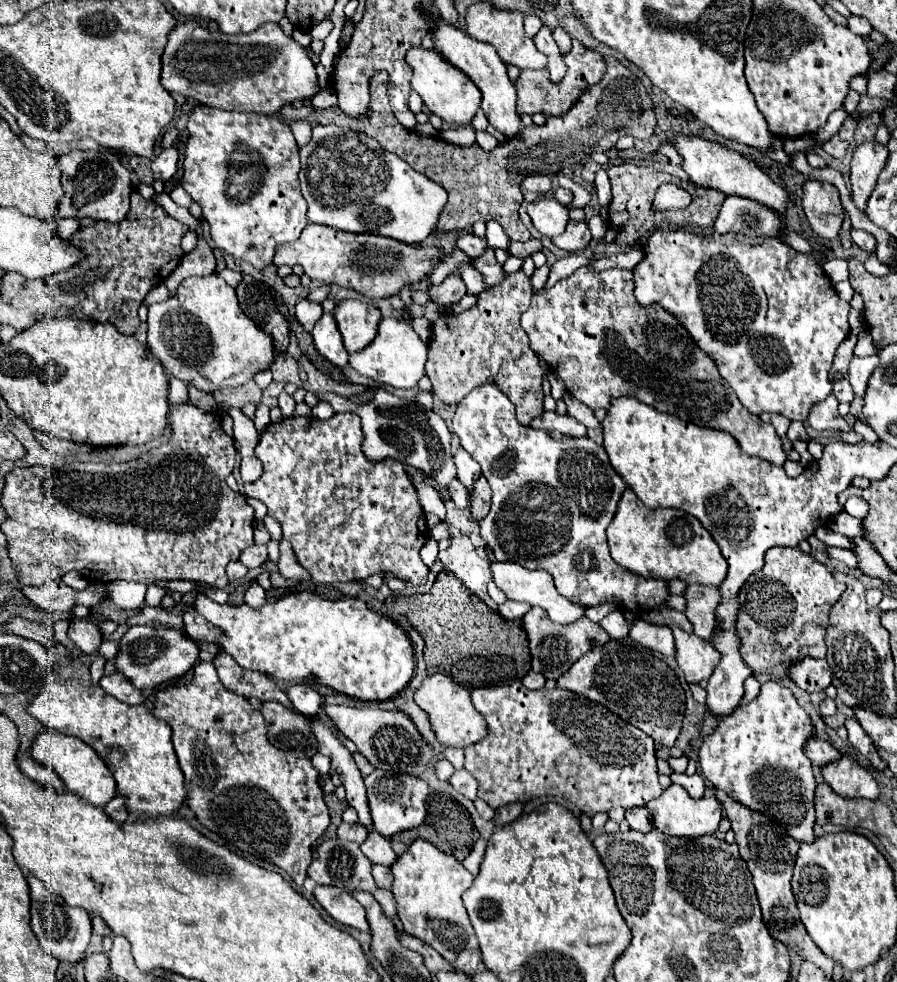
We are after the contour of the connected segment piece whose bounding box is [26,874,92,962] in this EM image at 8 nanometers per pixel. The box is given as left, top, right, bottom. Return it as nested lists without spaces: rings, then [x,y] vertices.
[[[28,874],[26,876],[28,886],[30,886],[30,896],[32,896],[32,930],[42,942],[44,950],[54,956],[56,960],[66,960],[66,962],[78,962],[84,958],[84,950],[88,946],[90,934],[92,934],[92,922],[90,914],[84,908],[72,908],[68,906],[62,896],[54,894],[40,882],[40,878]]]

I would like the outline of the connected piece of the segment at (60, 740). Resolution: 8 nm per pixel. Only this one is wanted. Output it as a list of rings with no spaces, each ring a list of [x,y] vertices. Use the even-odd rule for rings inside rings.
[[[46,730],[34,738],[30,756],[32,756],[32,760],[54,768],[58,772],[58,776],[62,778],[66,790],[80,796],[82,800],[86,800],[92,806],[104,806],[116,794],[116,782],[114,782],[112,772],[108,770],[104,760],[80,738],[60,734],[56,730]]]

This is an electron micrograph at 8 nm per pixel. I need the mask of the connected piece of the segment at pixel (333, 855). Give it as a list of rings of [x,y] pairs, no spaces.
[[[330,838],[330,840],[324,840],[312,854],[312,864],[308,866],[308,876],[316,882],[316,884],[330,884],[330,886],[338,886],[338,888],[344,888],[348,892],[360,888],[360,890],[368,890],[374,894],[374,898],[378,900],[378,904],[382,906],[382,912],[384,916],[396,920],[398,916],[398,910],[396,910],[396,900],[392,896],[390,890],[384,890],[380,888],[374,878],[372,878],[372,862],[360,852],[360,846],[354,844],[354,842],[344,842],[344,852],[342,852],[342,840],[340,838]]]

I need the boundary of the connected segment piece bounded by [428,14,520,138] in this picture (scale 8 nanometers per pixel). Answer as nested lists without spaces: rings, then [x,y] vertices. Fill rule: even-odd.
[[[432,14],[432,18],[428,18],[428,20],[432,22],[432,32],[430,34],[432,34],[432,40],[434,40],[434,50],[440,56],[444,56],[446,62],[450,62],[458,70],[462,70],[478,86],[478,90],[482,92],[482,110],[484,110],[488,122],[510,138],[518,136],[520,118],[516,114],[516,90],[514,90],[514,84],[510,82],[510,78],[506,74],[504,62],[496,54],[496,50],[490,44],[478,42],[472,36],[468,36],[464,30],[444,22],[438,14]]]

